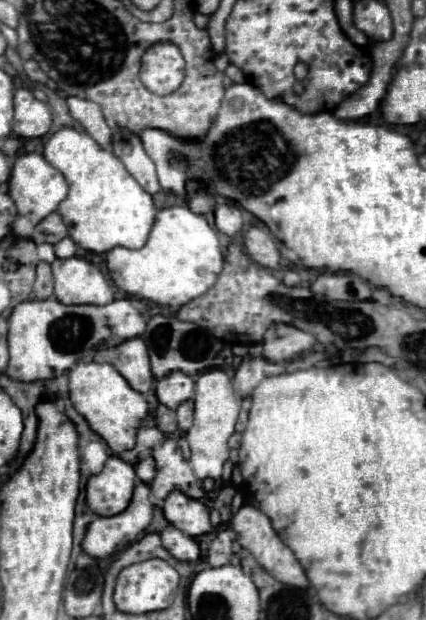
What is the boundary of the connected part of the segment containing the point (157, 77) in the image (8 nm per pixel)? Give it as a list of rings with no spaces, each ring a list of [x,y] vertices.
[[[158,43],[142,57],[140,79],[146,89],[156,95],[176,91],[184,81],[184,59],[180,49],[172,43]]]

